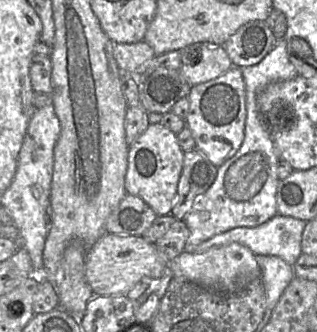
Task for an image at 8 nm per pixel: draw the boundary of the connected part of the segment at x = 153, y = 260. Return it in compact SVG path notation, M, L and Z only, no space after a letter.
M105 233L85 255L85 277L94 296L126 296L143 277L160 279L168 272L168 263L154 243L142 236Z

